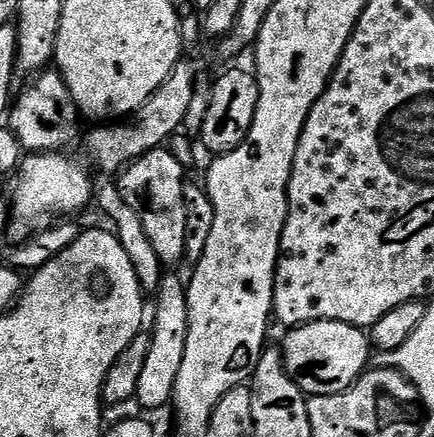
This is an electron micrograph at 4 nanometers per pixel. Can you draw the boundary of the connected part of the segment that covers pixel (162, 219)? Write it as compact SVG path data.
M162 146L151 150L147 154L143 154L139 159L134 160L131 164L126 164L119 176L119 187L123 198L127 202L127 206L131 206L140 214L143 222L143 230L147 230L147 238L151 238L151 246L155 246L155 254L159 254L162 265L169 266L169 264L182 263L185 260L185 239L187 238L187 206L185 205L185 186L187 177L185 177L185 168L181 165L181 160L173 152L168 152L168 147Z

